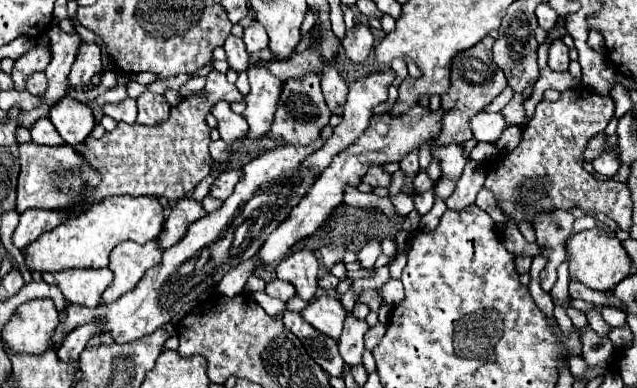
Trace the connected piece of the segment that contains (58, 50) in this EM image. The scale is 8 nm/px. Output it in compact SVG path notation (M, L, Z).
M56 23L50 25L48 37L52 43L52 61L46 67L46 77L48 77L48 91L42 95L42 105L32 111L23 111L18 118L18 126L26 127L30 130L32 125L40 119L47 117L52 105L64 97L68 89L68 71L74 63L76 51L82 43L80 35L66 35Z

